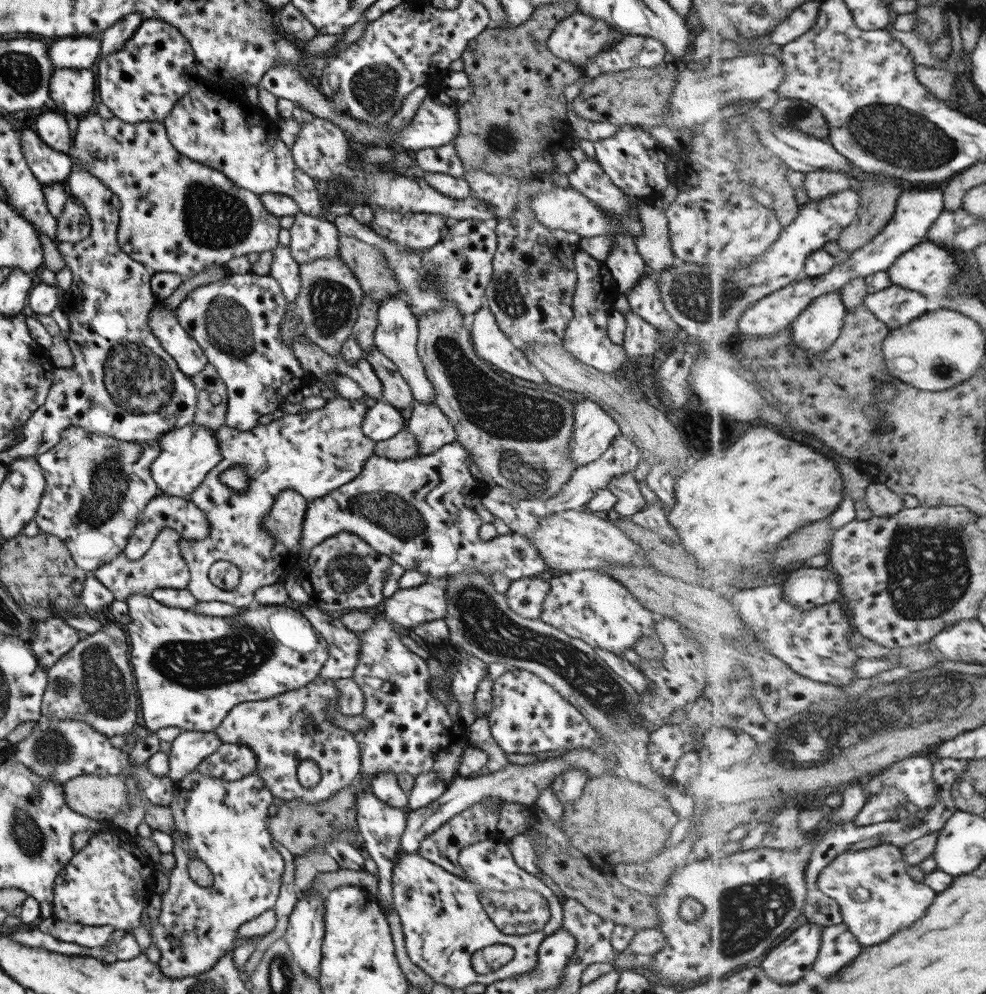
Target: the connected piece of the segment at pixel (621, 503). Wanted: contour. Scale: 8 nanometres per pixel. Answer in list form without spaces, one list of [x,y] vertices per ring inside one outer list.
[[[624,472],[608,481],[607,490],[616,496],[616,503],[613,508],[616,514],[625,515],[629,518],[645,506],[646,502],[638,489],[637,481],[632,472]]]

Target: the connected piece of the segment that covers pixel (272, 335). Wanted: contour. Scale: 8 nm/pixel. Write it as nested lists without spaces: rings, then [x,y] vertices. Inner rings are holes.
[[[248,271],[244,274],[233,274],[227,273],[223,278],[216,280],[213,283],[199,286],[189,294],[187,297],[183,299],[183,301],[175,308],[174,316],[176,317],[177,323],[197,344],[199,347],[203,349],[203,355],[206,357],[206,363],[211,365],[213,369],[219,375],[219,378],[223,381],[223,384],[226,386],[226,415],[224,419],[224,425],[229,428],[238,429],[239,431],[249,431],[251,428],[254,428],[258,425],[259,416],[263,416],[263,414],[270,414],[273,410],[279,408],[285,402],[285,396],[287,394],[293,394],[293,392],[298,392],[302,386],[308,383],[309,380],[312,379],[312,376],[307,374],[305,369],[301,369],[301,365],[299,365],[299,361],[297,361],[297,357],[292,354],[291,350],[289,350],[281,338],[279,336],[279,327],[281,326],[281,322],[285,318],[285,308],[287,308],[287,300],[283,298],[283,294],[281,294],[281,289],[279,289],[279,284],[277,281],[269,274],[267,275],[257,275],[252,271]]]

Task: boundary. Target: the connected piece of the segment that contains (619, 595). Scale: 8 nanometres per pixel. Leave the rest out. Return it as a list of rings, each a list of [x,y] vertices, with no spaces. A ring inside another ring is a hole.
[[[579,570],[571,573],[554,574],[548,581],[548,593],[545,595],[541,605],[541,612],[538,619],[553,628],[564,632],[567,636],[579,639],[591,646],[591,648],[601,648],[615,654],[623,656],[623,650],[633,649],[633,643],[640,636],[655,634],[654,622],[656,615],[641,605],[627,588],[612,576],[601,574],[597,570]]]

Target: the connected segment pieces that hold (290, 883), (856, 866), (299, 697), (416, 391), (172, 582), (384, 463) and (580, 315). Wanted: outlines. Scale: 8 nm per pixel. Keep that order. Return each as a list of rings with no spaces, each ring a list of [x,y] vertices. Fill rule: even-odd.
[[[271,840],[271,846],[275,848],[283,859],[283,874],[281,874],[281,882],[279,882],[279,892],[274,906],[271,908],[275,914],[275,924],[271,932],[263,936],[254,947],[253,952],[242,966],[242,975],[250,977],[251,973],[261,960],[265,950],[273,943],[280,939],[285,933],[287,921],[291,914],[292,908],[296,902],[298,893],[294,886],[294,858],[293,855],[279,843]]]
[[[886,843],[841,854],[822,870],[818,885],[840,904],[844,924],[863,946],[887,942],[893,934],[911,928],[927,914],[927,908],[938,898],[938,892],[930,885],[911,880],[901,847]]]
[[[316,675],[303,688],[288,690],[267,700],[253,700],[237,704],[227,712],[213,732],[220,738],[222,743],[240,744],[250,748],[255,753],[254,773],[256,776],[261,777],[261,781],[263,781],[272,797],[284,801],[297,799],[307,804],[321,803],[321,801],[327,801],[329,797],[339,793],[341,788],[349,786],[359,775],[359,749],[352,733],[335,726],[332,718],[326,714],[327,707],[333,707],[336,710],[337,697],[334,680],[320,678],[320,676]],[[304,760],[312,760],[313,764],[320,770],[319,783],[315,784],[315,787],[303,788],[297,781],[297,766]]]
[[[389,297],[389,299],[378,303],[376,328],[373,335],[373,347],[397,367],[397,373],[403,377],[403,380],[410,387],[414,400],[435,403],[433,387],[427,380],[423,366],[419,362],[419,358],[417,358],[418,322],[413,318],[406,300]]]
[[[163,528],[157,534],[152,545],[140,556],[138,560],[127,560],[121,552],[111,562],[103,564],[99,569],[91,572],[92,576],[112,592],[115,600],[125,601],[127,596],[148,596],[155,589],[168,588],[173,590],[185,589],[188,583],[188,569],[182,556],[179,554],[178,540],[180,536],[172,528]]]
[[[457,441],[443,444],[431,454],[405,460],[389,460],[375,454],[368,456],[361,472],[353,480],[335,487],[325,496],[306,502],[297,552],[308,551],[336,532],[350,532],[364,540],[375,552],[388,556],[404,571],[415,570],[437,580],[471,572],[479,572],[490,580],[490,575],[495,572],[514,581],[547,570],[537,549],[524,536],[510,532],[498,534],[487,542],[478,539],[479,527],[491,523],[494,516],[482,505],[486,485],[468,471],[467,459],[468,452]]]
[[[581,250],[574,253],[573,264],[576,282],[571,304],[572,318],[563,332],[562,348],[577,362],[603,374],[615,375],[624,364],[625,352],[620,345],[614,345],[606,334],[607,320],[618,296],[610,270],[605,268],[603,262],[594,260]]]

